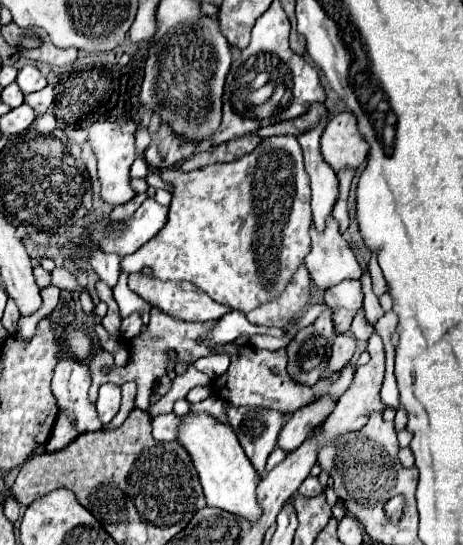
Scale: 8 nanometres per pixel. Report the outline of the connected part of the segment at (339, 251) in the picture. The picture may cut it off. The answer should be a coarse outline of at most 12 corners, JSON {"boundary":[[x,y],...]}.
{"boundary":[[338,223],[324,233],[312,227],[304,259],[322,291],[344,279],[360,279],[358,261]]}

